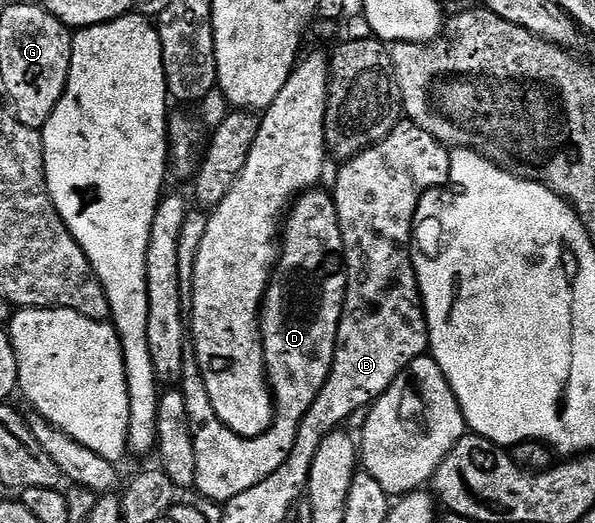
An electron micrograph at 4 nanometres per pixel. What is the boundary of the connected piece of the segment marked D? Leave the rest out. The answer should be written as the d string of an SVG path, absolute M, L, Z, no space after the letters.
M321 190L302 191L288 208L287 218L279 235L279 258L273 268L273 274L269 276L265 299L261 302L261 344L265 354L265 374L271 380L275 404L273 424L254 439L244 439L231 433L231 429L227 429L227 425L223 425L223 421L217 419L215 409L211 409L211 397L207 397L205 382L197 364L197 354L191 349L186 349L183 353L183 377L179 389L185 398L189 428L193 434L195 449L193 487L203 498L210 499L218 505L229 503L231 497L239 497L239 493L247 493L247 489L255 489L259 481L271 477L271 473L275 473L275 469L279 469L279 465L283 465L283 461L291 457L299 425L307 409L311 409L315 397L319 397L331 373L337 348L337 330L345 304L345 250L333 196L328 190Z

